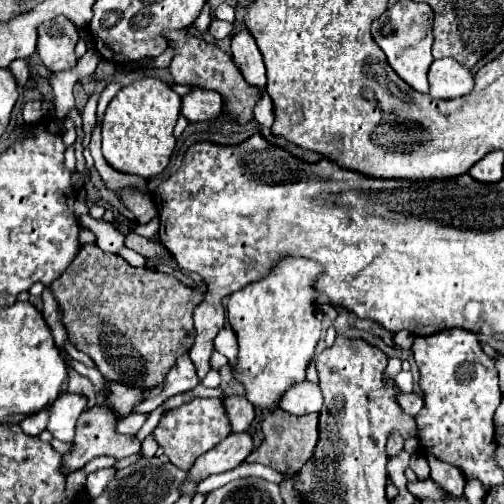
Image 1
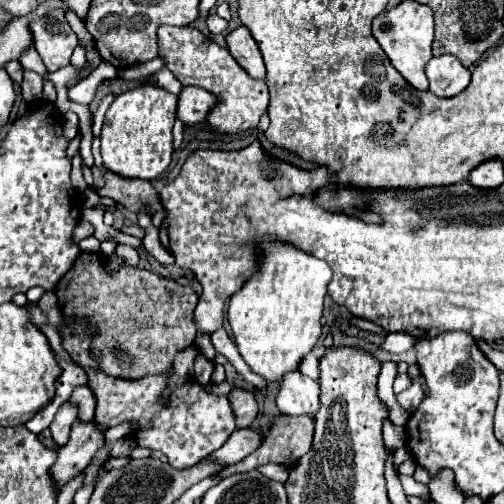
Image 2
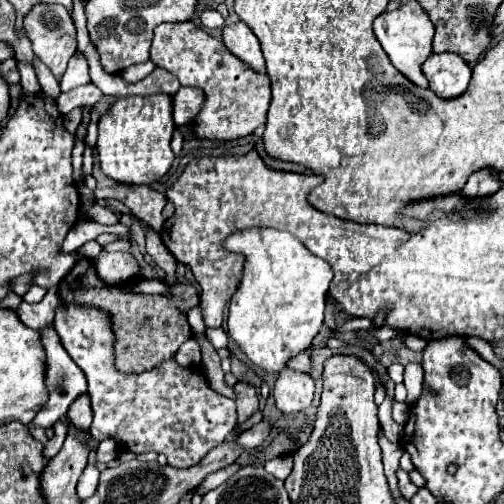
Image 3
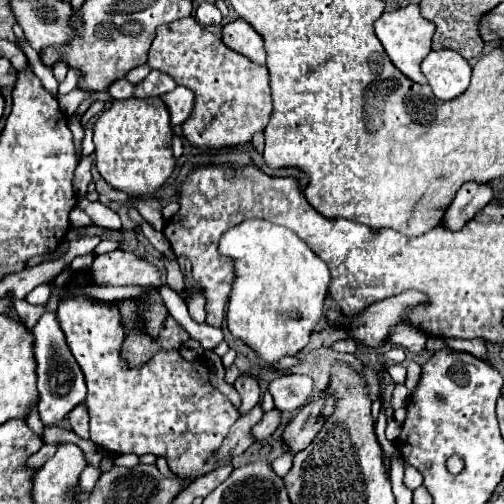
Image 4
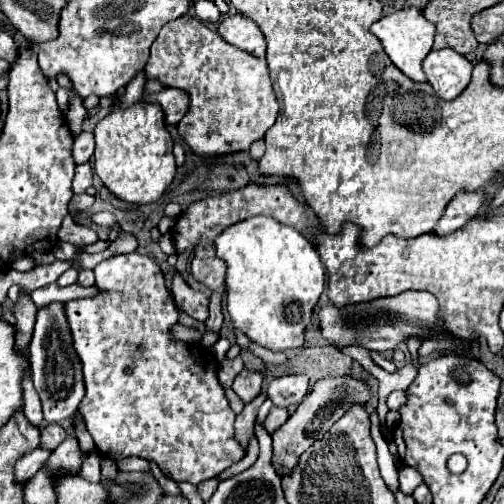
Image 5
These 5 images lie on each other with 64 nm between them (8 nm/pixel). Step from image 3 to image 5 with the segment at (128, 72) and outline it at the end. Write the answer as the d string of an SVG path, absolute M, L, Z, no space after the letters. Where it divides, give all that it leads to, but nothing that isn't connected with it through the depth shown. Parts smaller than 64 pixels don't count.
M142 70L142 72L138 72L138 74L134 76L134 80L126 86L126 92L124 92L124 96L120 98L120 102L122 102L124 106L138 102L138 100L142 98L142 94L144 94L144 92L142 92L144 82L146 82L146 74L144 74L144 70Z

